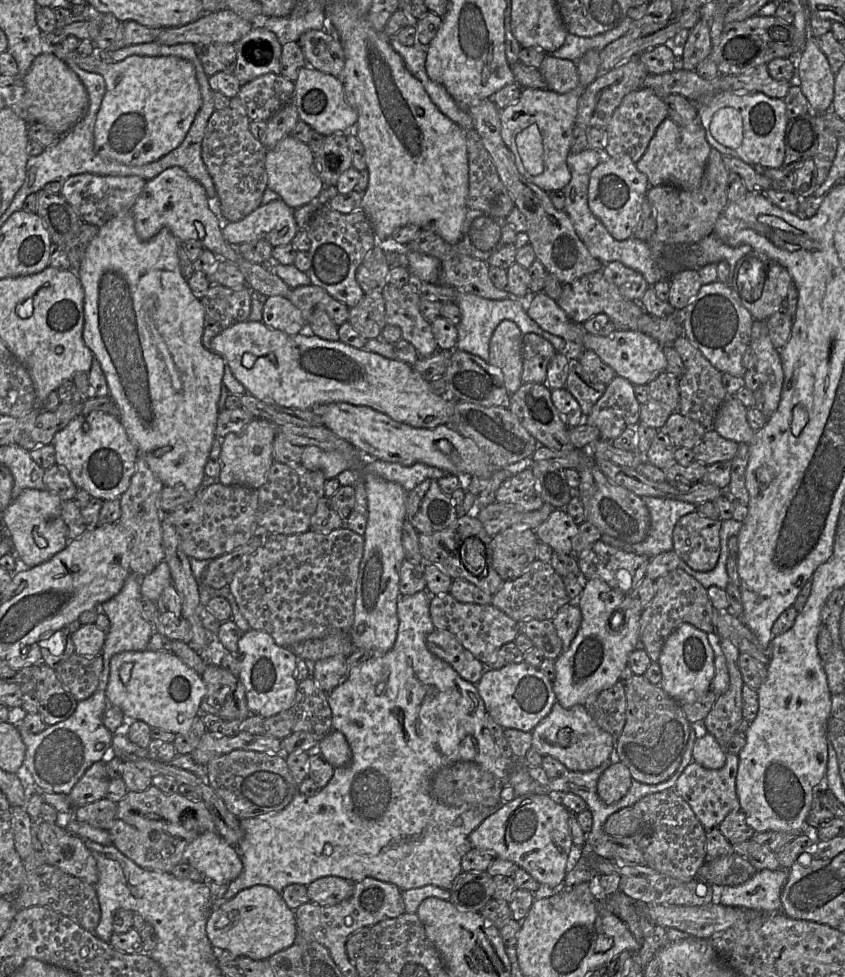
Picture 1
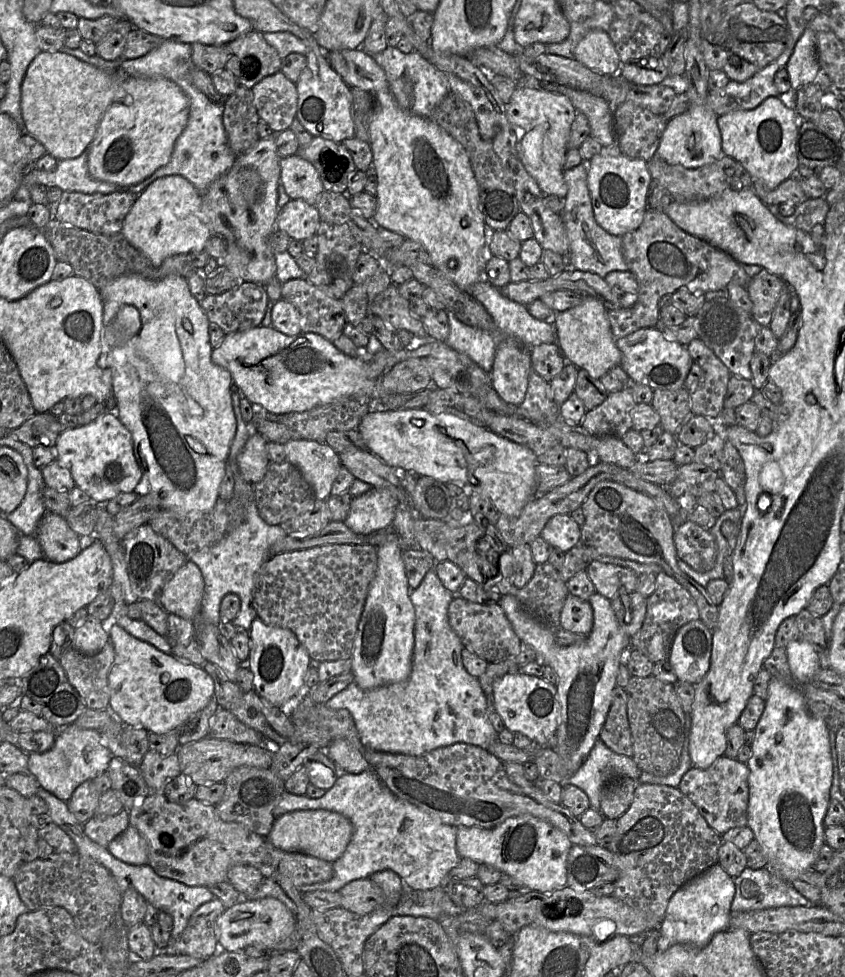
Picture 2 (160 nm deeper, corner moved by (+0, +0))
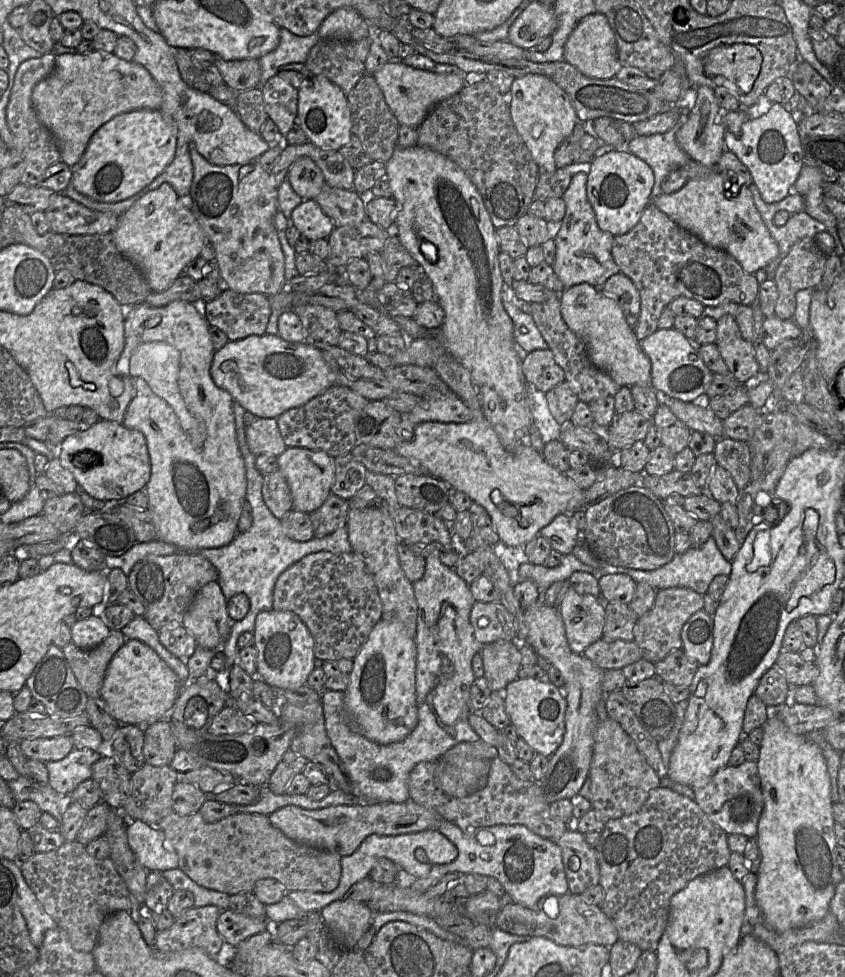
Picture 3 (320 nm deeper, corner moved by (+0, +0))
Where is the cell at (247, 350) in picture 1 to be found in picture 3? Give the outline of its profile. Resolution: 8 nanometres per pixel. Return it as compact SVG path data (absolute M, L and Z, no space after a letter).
M267 333L228 341L215 351L210 376L217 387L228 392L235 402L257 418L277 418L333 385L322 350L305 341L292 343L278 334Z

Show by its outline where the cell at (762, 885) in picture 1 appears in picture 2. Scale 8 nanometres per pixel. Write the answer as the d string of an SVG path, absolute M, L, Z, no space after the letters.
M746 867L733 880L735 883L735 895L731 903L733 912L807 906L810 903L790 883L776 877L765 867L756 870Z

